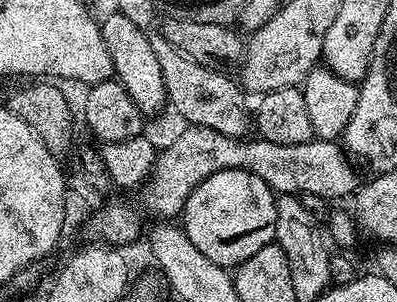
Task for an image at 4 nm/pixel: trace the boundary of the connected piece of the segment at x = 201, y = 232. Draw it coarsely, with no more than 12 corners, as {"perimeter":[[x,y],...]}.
{"perimeter":[[211,173],[187,197],[191,245],[233,269],[274,242],[277,195]]}

